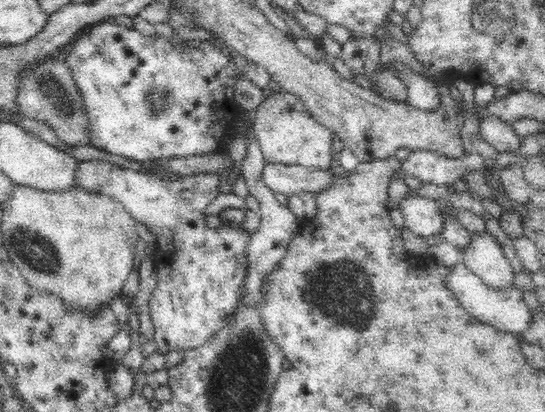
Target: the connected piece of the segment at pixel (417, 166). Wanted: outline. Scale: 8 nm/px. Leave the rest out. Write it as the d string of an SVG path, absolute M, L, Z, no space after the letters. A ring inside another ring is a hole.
M427 150L410 151L408 158L401 162L401 169L408 177L419 178L422 184L435 184L438 186L453 184L456 180L460 180L475 171L489 170L484 163L484 157L475 150L472 150L472 153L466 153L458 159L446 158Z

